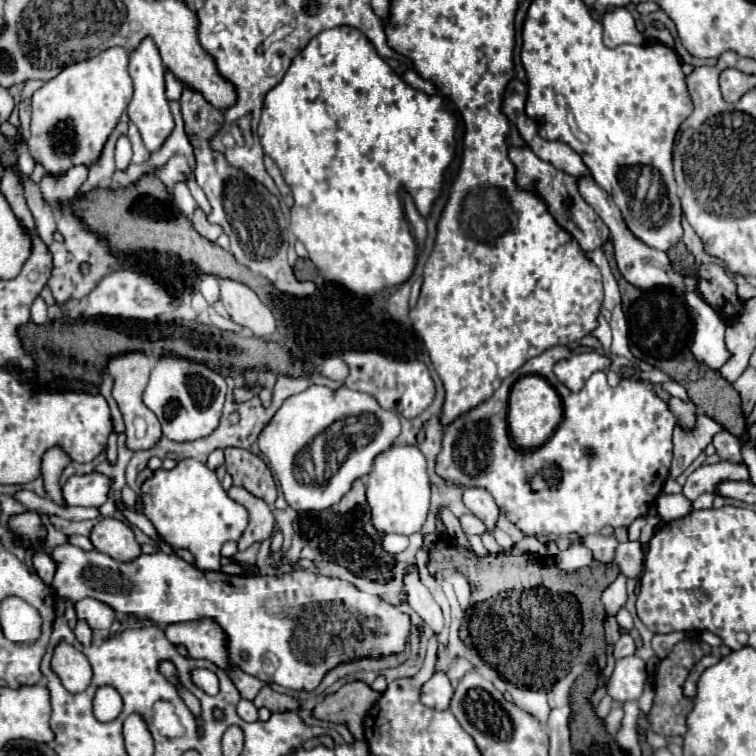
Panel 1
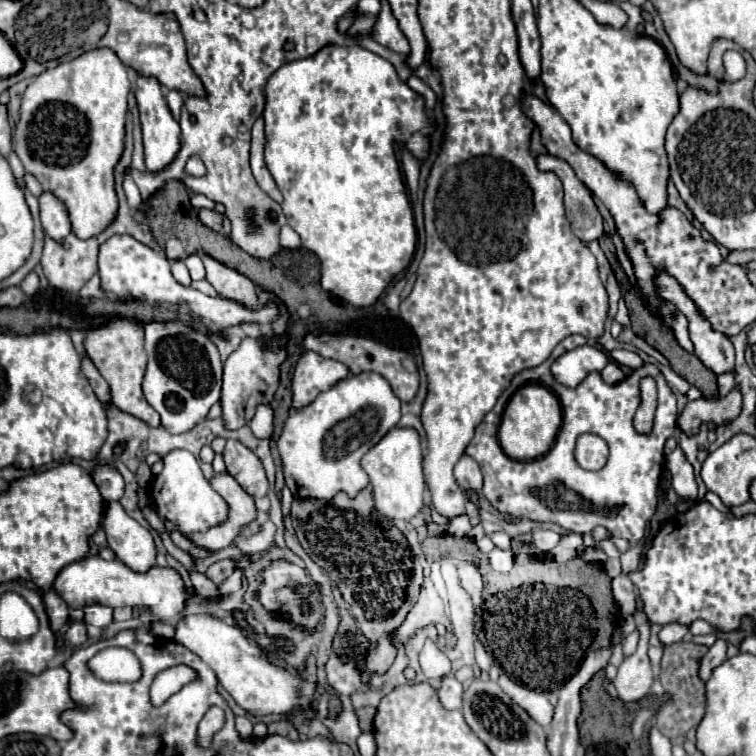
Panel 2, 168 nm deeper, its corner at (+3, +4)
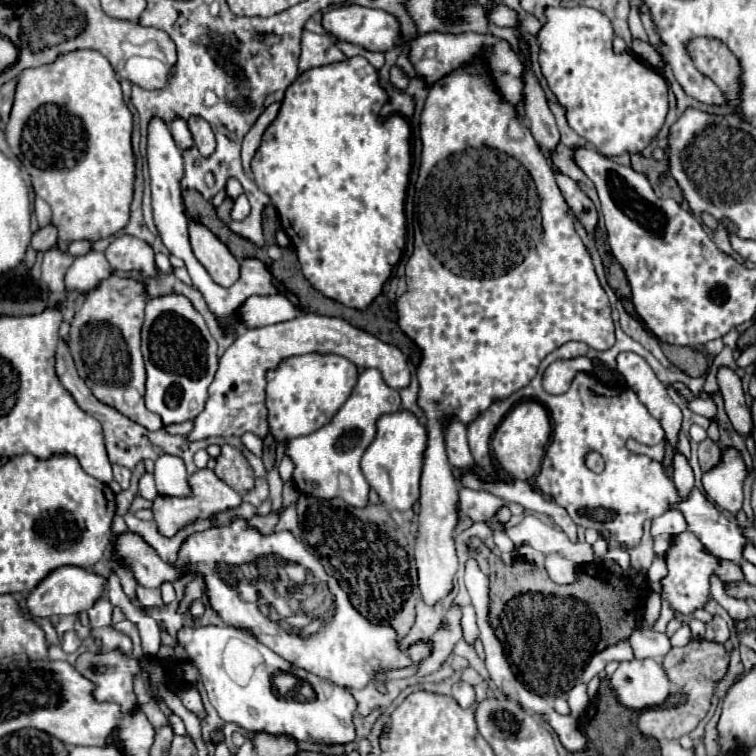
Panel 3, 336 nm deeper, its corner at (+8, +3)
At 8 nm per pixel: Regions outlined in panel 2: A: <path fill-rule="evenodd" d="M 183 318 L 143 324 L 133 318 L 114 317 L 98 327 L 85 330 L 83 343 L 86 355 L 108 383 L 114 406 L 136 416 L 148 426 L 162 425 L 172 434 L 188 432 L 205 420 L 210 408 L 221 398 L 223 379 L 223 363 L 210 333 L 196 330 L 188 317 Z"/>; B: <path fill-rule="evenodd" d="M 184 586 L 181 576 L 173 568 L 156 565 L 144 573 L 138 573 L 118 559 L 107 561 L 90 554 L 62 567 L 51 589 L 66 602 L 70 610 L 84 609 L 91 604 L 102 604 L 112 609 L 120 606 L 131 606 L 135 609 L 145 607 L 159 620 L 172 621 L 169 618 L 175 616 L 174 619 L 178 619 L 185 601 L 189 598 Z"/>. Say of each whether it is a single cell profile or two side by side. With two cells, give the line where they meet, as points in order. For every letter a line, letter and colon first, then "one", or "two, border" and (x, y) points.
A: two, border (144, 324), (142, 330), (146, 366), (141, 389), (147, 403), (159, 415), (161, 424)
B: one

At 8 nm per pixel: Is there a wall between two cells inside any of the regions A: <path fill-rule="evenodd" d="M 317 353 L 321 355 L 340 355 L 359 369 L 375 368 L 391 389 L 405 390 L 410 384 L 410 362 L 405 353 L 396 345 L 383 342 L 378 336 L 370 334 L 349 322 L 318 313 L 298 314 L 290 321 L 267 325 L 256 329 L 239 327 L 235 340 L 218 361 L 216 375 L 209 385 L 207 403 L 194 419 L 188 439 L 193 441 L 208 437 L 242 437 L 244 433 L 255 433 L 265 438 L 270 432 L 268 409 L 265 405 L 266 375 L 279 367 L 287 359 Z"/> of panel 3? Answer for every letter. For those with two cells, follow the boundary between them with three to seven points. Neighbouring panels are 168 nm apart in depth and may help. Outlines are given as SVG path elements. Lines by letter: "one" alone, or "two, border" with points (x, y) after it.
A: one

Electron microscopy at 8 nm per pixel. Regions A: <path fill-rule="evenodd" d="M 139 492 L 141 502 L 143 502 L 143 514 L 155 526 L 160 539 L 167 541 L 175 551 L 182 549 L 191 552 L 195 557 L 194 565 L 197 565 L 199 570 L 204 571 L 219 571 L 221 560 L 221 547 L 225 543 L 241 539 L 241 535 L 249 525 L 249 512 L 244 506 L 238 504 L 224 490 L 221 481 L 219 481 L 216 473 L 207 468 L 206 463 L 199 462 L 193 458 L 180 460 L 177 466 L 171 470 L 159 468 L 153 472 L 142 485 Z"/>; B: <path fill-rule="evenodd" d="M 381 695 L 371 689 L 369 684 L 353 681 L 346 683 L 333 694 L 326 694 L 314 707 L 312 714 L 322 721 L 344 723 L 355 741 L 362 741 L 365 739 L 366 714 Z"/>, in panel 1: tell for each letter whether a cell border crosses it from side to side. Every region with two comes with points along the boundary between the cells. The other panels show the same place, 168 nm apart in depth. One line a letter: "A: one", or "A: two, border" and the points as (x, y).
A: one
B: one

